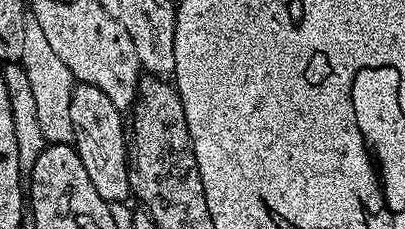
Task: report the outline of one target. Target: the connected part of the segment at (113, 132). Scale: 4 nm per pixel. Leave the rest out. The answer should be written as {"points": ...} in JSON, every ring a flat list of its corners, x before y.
{"points":[[80,82,72,92,72,124,73,147,78,151,96,192,100,192,102,199,111,204,131,197,128,130,124,125,123,111,118,110,116,104,112,104,112,100,100,92,100,88]]}

